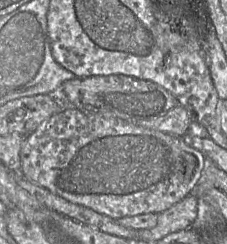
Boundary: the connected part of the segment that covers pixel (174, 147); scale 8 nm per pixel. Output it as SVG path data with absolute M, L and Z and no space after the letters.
M66 106L63 107L59 113L52 115L43 121L33 133L25 136L20 151L20 173L28 181L49 190L53 194L60 196L71 203L85 206L112 219L119 219L122 217L136 216L147 213L159 214L160 212L163 212L177 202L181 201L187 195L193 193L195 185L203 169L204 159L205 155L200 150L197 150L186 144L184 139L181 137L144 128L113 115L88 113L72 106Z

